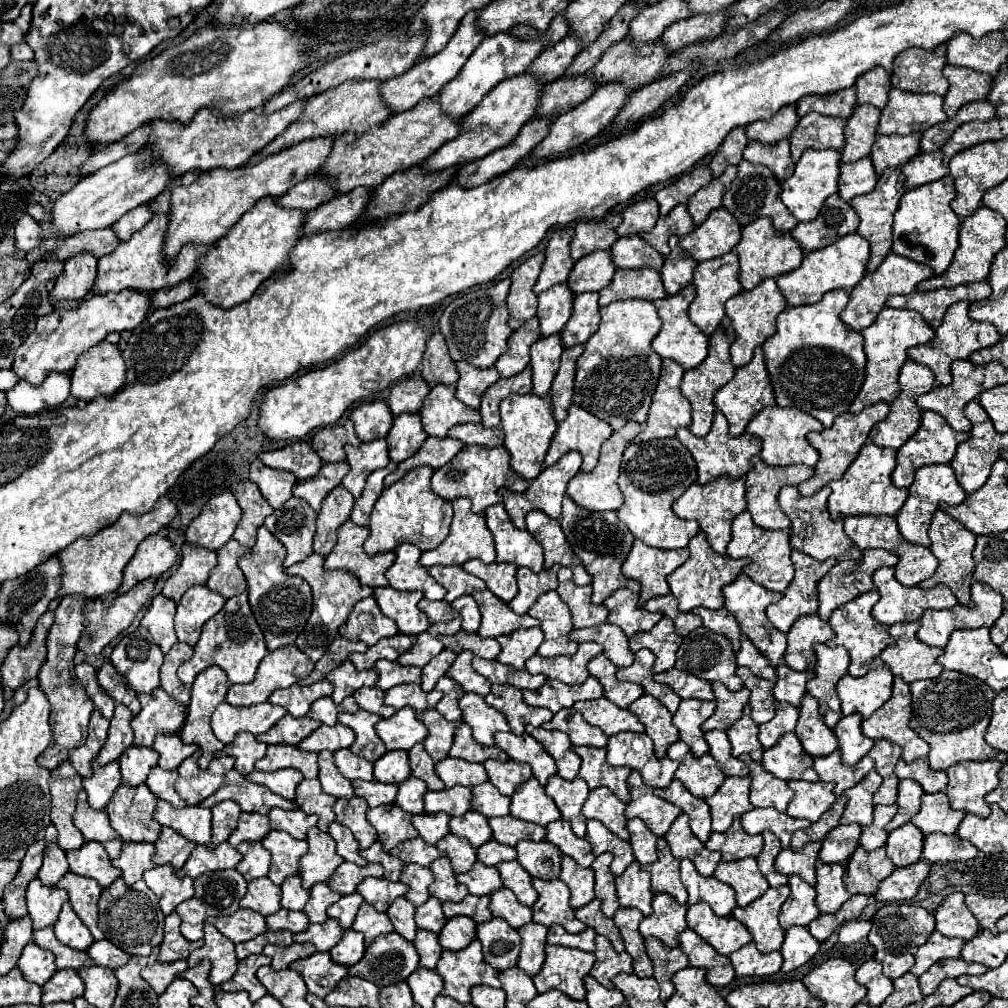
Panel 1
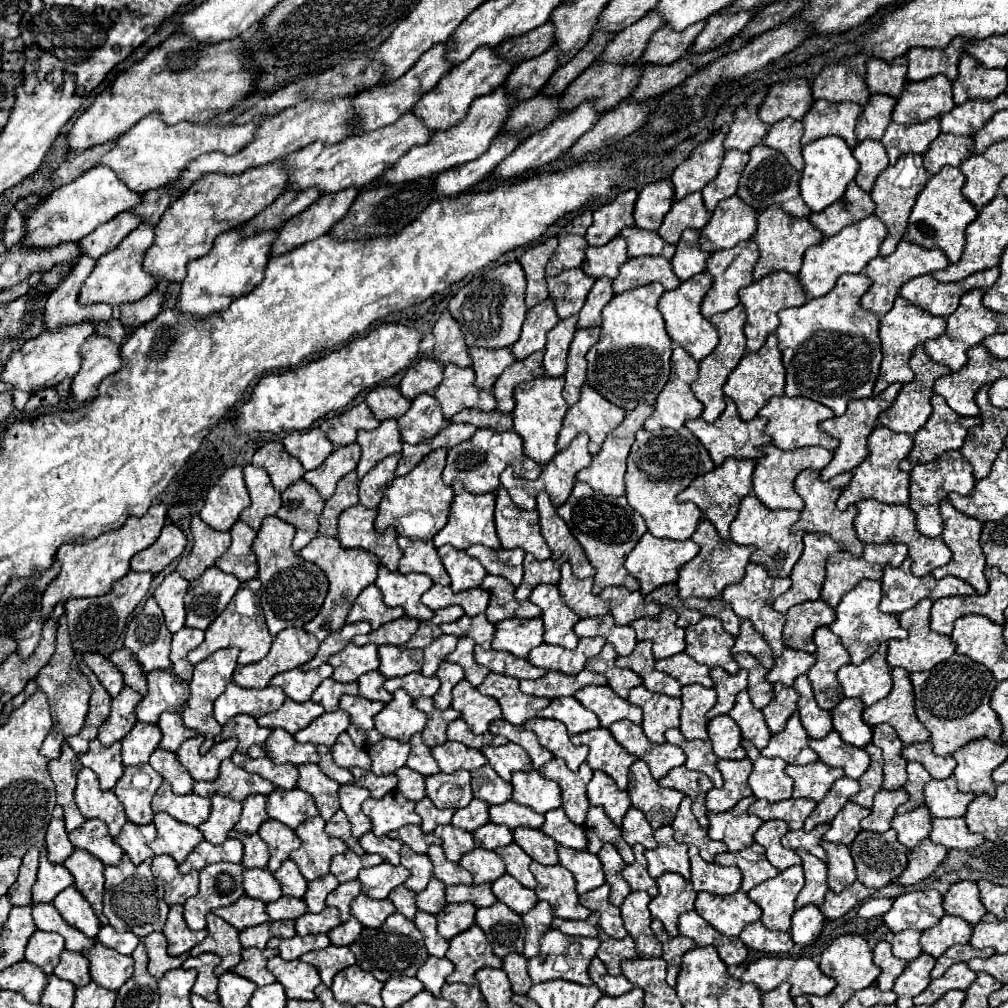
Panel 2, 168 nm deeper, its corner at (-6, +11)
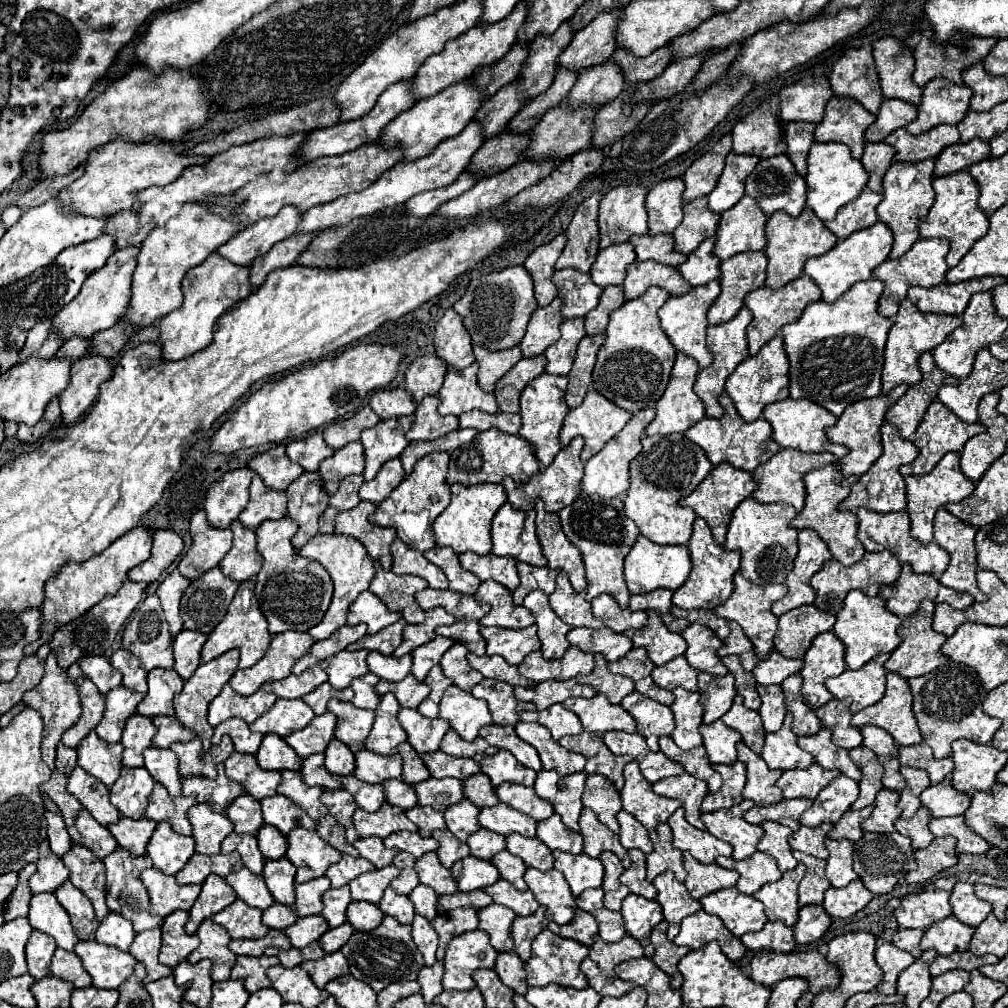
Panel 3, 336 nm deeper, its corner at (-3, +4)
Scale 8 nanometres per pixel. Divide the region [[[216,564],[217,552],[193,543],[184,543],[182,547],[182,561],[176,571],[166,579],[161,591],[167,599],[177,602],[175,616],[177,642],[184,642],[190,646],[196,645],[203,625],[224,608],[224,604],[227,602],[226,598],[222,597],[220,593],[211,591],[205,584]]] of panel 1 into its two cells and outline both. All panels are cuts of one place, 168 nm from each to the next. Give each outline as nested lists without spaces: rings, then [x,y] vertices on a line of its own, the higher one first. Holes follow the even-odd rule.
[[[185,542],[179,567],[166,579],[161,593],[175,602],[194,585],[205,584],[217,564],[217,552]]]
[[[206,584],[190,587],[177,601],[175,616],[177,642],[184,642],[190,646],[196,645],[203,625],[219,613],[226,602],[226,598],[220,593],[211,591]]]

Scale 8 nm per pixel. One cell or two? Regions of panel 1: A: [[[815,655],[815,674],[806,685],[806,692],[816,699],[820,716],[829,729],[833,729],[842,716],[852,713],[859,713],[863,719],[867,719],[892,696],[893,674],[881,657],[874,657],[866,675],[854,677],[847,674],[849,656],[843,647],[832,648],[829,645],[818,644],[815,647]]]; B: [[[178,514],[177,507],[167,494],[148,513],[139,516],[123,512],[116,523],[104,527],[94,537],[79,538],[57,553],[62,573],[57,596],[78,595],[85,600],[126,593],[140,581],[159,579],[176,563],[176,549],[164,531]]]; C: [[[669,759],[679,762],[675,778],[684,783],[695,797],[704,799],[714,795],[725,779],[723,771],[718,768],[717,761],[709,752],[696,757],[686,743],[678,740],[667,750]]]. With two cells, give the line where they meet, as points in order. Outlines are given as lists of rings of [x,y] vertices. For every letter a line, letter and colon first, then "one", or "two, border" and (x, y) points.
A: two, border (847, 674), (844, 674), (835, 683), (835, 692), (839, 699), (842, 715)
B: two, border (163, 532), (150, 534), (137, 547), (123, 568), (120, 584), (116, 592)
C: one

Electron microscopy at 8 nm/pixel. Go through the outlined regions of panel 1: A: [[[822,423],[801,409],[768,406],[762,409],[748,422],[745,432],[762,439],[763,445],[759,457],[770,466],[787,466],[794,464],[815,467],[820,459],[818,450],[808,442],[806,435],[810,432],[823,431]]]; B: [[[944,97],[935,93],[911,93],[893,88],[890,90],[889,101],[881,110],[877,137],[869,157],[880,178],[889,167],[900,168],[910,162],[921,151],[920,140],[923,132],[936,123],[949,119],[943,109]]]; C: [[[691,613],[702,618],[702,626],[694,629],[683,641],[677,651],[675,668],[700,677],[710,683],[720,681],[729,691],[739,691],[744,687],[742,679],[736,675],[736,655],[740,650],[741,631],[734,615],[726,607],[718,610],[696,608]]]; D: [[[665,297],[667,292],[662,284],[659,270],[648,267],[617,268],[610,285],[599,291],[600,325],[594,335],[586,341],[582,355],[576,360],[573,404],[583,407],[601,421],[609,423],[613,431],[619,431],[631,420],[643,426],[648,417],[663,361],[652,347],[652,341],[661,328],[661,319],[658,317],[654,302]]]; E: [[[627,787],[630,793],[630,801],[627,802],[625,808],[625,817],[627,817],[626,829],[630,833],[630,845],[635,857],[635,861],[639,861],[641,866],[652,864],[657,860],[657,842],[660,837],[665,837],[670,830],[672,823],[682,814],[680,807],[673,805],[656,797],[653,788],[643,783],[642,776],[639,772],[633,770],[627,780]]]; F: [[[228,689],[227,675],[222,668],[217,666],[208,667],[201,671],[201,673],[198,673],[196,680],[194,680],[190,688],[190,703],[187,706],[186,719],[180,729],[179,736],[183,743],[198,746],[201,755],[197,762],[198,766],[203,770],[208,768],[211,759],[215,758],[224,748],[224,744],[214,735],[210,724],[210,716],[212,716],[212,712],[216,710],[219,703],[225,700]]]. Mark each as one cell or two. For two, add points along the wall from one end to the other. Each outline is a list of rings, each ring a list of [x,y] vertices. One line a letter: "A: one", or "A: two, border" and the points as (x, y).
A: one
B: two, border (922, 133), (916, 131), (907, 134), (877, 134)
C: two, border (702, 626), (723, 634), (731, 642), (734, 652)
D: two, border (653, 302), (645, 298), (628, 298), (614, 300), (600, 308)
E: two, border (627, 820), (633, 817), (641, 818), (658, 838)
F: one

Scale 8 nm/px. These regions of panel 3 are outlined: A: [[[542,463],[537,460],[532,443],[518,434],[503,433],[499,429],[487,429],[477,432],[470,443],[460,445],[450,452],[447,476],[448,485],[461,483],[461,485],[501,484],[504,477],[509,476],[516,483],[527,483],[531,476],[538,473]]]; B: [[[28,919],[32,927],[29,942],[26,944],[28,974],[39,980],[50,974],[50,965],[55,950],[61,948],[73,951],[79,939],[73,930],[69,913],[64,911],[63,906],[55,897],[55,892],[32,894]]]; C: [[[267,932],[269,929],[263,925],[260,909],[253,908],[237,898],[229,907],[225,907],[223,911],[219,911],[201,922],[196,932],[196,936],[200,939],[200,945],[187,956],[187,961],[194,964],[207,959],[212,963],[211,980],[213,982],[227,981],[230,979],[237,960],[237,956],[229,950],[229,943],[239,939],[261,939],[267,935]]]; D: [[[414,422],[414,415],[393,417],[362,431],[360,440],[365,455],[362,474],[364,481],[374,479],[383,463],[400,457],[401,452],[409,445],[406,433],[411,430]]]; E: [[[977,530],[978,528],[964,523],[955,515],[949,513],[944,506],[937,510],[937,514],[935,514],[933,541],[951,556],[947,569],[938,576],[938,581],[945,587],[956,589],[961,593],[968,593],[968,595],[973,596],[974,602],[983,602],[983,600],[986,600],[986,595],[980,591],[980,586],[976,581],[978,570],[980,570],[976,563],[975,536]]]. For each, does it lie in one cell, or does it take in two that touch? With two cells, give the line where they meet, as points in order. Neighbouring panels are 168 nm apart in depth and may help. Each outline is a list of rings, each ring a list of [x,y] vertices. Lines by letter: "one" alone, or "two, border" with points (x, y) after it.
A: one
B: two, border (32, 928), (37, 928), (48, 934), (58, 947)
C: two, border (210, 917), (220, 924), (232, 939)
D: one
E: one

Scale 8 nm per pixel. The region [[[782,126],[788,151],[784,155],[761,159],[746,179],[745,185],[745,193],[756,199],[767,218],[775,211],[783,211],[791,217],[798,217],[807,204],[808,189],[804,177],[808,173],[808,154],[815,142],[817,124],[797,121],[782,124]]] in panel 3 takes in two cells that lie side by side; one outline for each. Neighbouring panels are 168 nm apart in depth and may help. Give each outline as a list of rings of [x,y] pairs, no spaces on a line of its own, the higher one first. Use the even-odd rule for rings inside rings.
[[[804,121],[782,124],[784,139],[788,146],[787,157],[801,177],[808,173],[808,154],[813,142],[817,124]]]
[[[784,154],[761,159],[746,179],[745,193],[756,199],[767,218],[775,211],[783,211],[791,217],[798,217],[806,208],[808,189],[806,180],[797,173],[793,162]]]

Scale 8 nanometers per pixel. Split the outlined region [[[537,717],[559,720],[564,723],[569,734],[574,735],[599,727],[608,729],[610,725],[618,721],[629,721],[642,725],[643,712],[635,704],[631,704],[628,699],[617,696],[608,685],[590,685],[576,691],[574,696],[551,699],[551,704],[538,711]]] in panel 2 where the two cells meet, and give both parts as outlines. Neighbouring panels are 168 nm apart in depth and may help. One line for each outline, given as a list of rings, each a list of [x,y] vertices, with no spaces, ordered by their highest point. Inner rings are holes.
[[[590,685],[576,691],[574,698],[582,707],[594,712],[600,727],[608,729],[618,721],[629,721],[642,725],[643,712],[628,699],[620,698],[608,685]]]
[[[574,696],[551,699],[551,704],[538,711],[537,717],[559,720],[564,723],[570,735],[600,727],[596,714],[582,707]]]

